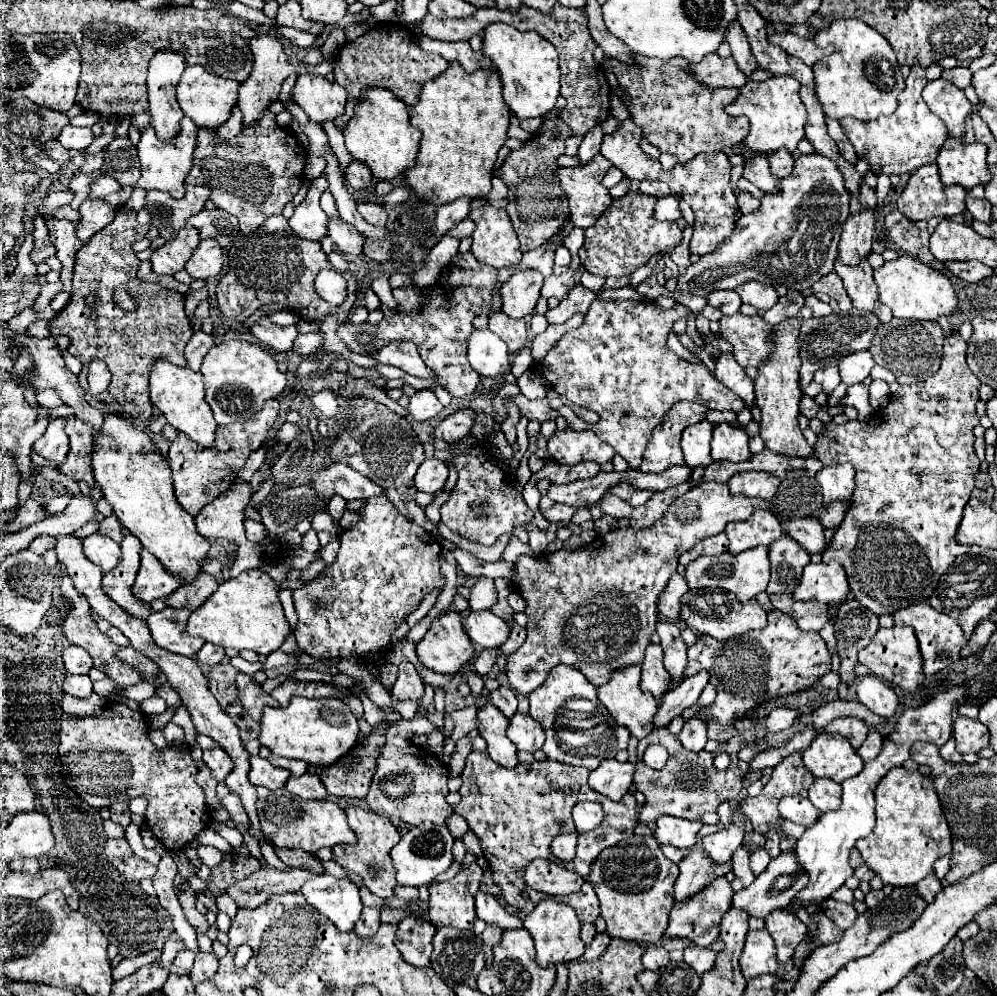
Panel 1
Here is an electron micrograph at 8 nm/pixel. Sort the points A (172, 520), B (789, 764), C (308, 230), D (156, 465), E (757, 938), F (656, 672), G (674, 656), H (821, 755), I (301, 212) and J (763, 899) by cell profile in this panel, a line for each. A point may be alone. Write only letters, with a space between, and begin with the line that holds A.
A D
B
C I
E
F
G
H
J

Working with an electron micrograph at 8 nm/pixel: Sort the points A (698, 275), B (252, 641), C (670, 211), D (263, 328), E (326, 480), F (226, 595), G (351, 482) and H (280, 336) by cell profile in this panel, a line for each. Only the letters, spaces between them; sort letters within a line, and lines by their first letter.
A
B F
C
D H
E G

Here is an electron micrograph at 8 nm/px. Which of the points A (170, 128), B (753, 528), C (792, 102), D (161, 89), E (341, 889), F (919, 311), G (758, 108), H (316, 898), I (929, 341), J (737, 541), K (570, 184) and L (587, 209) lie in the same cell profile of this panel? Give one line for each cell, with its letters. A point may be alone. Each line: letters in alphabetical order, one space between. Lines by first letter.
A D
B J
C G
E H
F
I
K L

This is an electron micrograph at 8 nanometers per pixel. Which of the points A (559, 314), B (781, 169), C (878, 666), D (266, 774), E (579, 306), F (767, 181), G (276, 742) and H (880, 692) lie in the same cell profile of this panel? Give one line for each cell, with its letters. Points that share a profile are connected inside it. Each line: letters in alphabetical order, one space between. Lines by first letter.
A E
B
C
D
F
G
H

